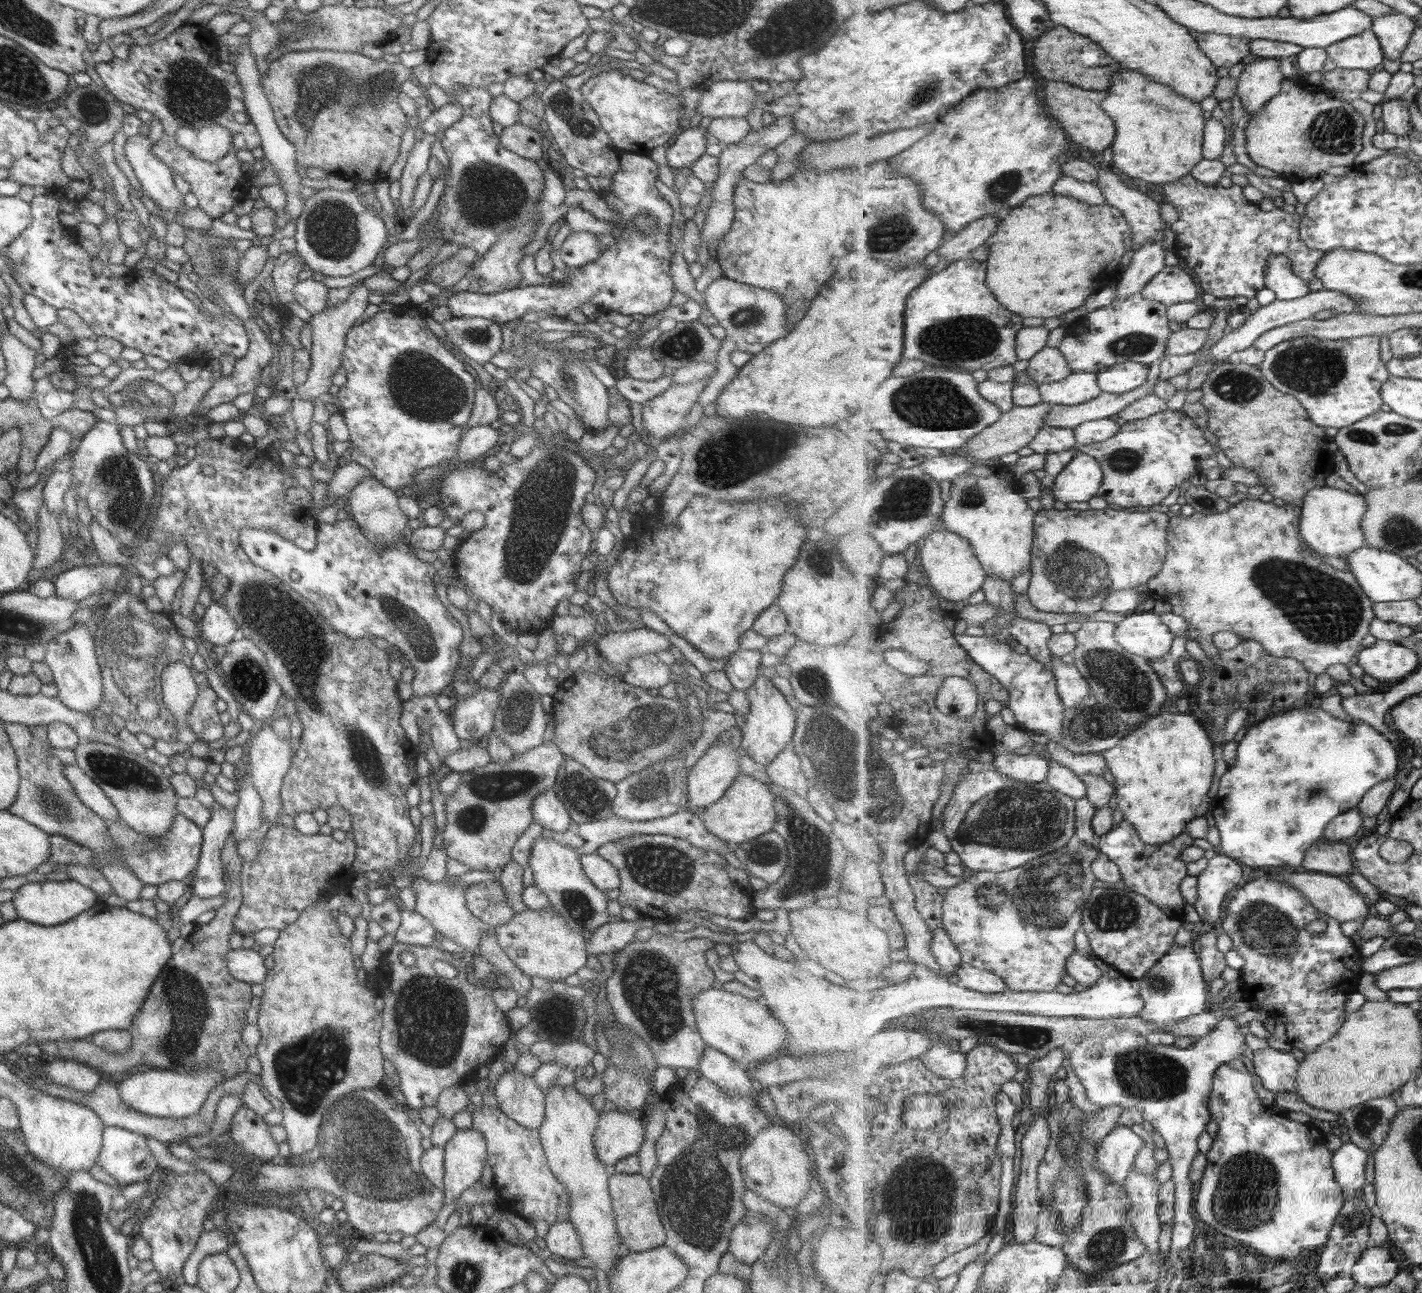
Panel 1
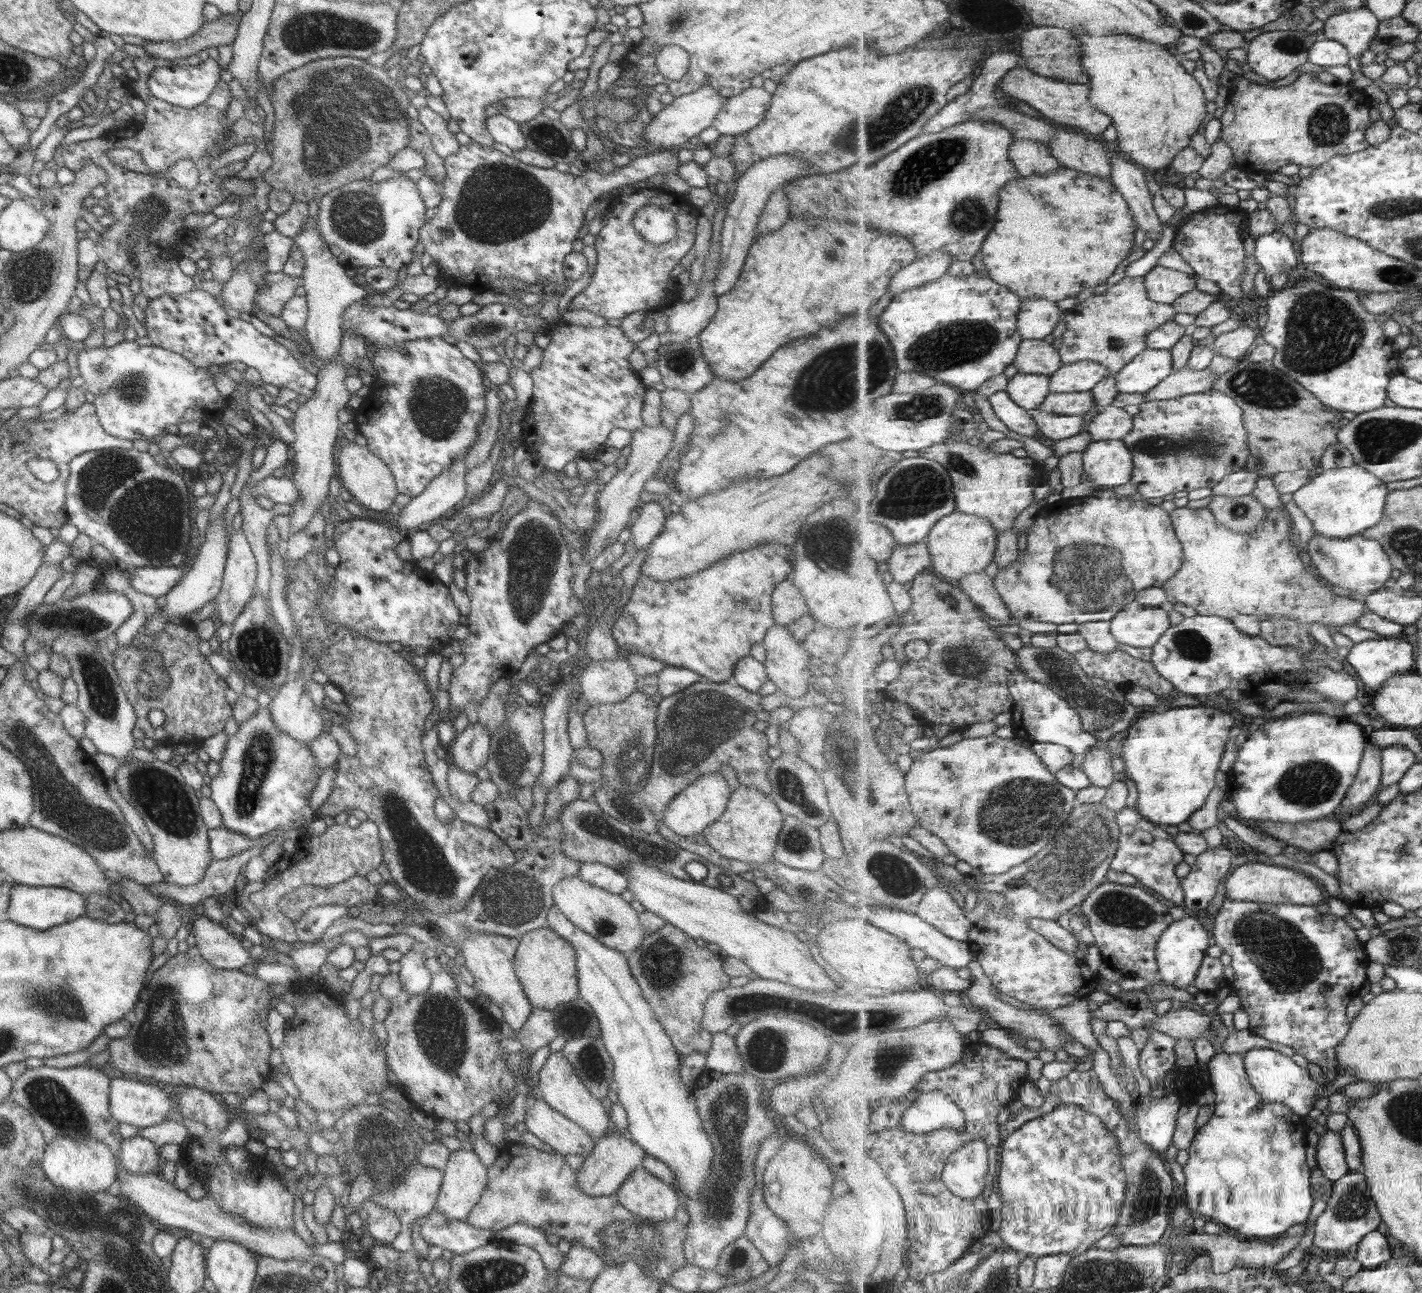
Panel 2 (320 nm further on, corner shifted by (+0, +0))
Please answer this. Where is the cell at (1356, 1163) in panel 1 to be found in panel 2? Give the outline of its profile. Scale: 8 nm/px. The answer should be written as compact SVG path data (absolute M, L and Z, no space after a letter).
M1327 1129L1325 1134L1320 1136L1316 1149L1316 1163L1325 1177L1334 1183L1352 1172L1347 1163L1346 1147L1340 1132Z

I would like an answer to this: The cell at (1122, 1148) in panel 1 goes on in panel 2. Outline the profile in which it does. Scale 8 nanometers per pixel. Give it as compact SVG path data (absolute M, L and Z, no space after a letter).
M1177 1094L1141 1095L1137 1101L1136 1124L1138 1134L1160 1154L1173 1145L1180 1109L1184 1106Z

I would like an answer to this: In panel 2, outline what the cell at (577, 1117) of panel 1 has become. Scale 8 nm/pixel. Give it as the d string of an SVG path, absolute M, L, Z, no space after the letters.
M559 1052L550 1053L538 1072L536 1088L538 1098L554 1112L561 1114L563 1118L571 1120L575 1126L579 1126L585 1134L598 1139L610 1130L612 1125L608 1118L608 1112L601 1106L599 1099L593 1098L587 1088L575 1074L569 1061Z

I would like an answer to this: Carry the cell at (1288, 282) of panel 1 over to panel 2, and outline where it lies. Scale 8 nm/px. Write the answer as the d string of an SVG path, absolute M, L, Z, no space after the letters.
M1280 230L1256 237L1254 256L1269 278L1281 273L1287 277L1301 273L1295 244Z

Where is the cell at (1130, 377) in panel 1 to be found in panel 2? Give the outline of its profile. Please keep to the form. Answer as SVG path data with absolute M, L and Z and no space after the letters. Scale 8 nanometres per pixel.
M1147 349L1116 374L1120 392L1146 394L1174 373L1171 350Z

